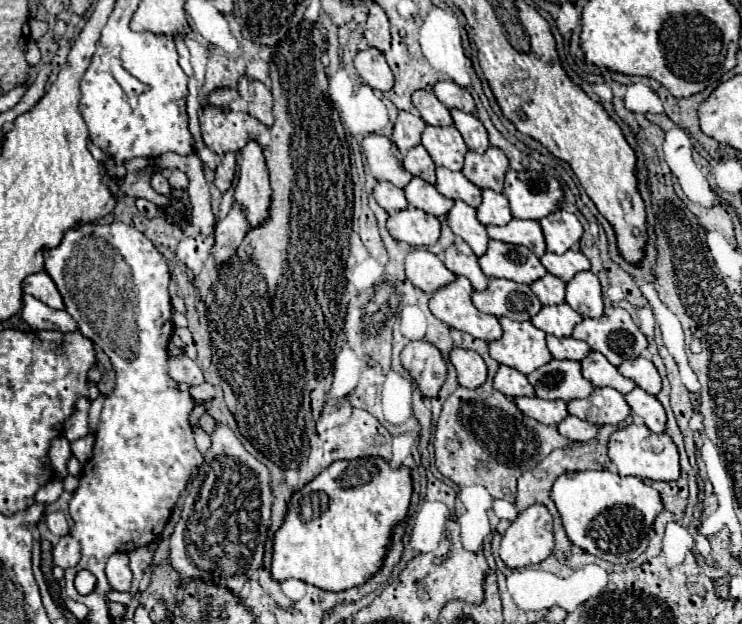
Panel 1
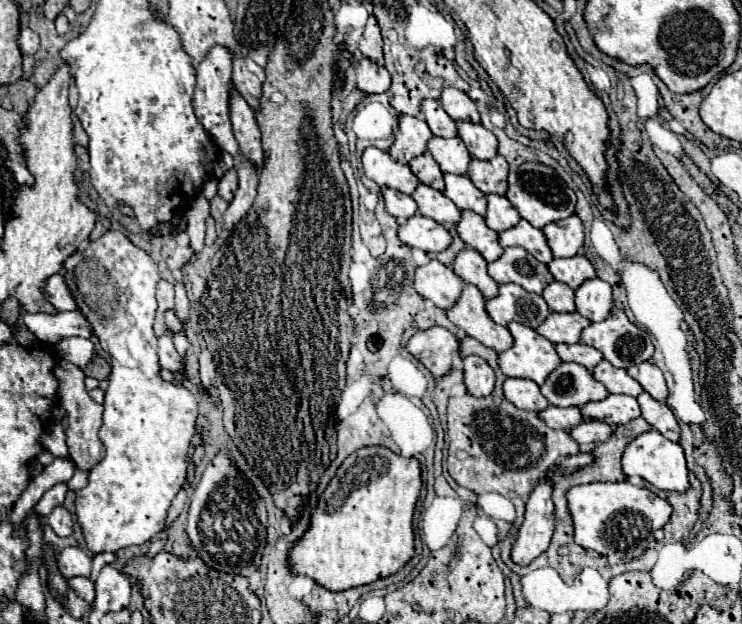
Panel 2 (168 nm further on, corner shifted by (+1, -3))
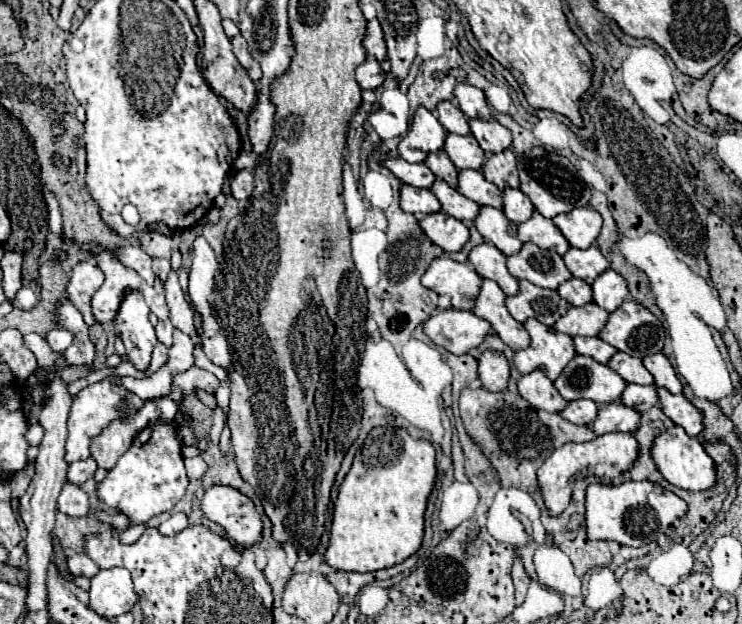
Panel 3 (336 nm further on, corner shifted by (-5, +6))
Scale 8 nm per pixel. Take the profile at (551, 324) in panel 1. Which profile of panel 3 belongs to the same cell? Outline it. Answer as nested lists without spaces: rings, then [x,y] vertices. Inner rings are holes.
[[[585,304],[581,308],[571,306],[569,312],[565,316],[561,316],[561,320],[557,320],[557,324],[553,324],[553,328],[557,332],[569,334],[569,336],[597,336],[599,330],[603,328],[603,324],[607,322],[609,312],[599,308],[597,304]]]

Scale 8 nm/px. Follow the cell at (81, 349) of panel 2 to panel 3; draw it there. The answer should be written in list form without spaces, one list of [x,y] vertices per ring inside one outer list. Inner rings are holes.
[[[79,262],[69,276],[67,282],[67,298],[69,302],[83,314],[83,320],[87,326],[95,324],[95,318],[91,314],[91,296],[101,288],[105,276],[99,270],[99,266],[89,262]]]

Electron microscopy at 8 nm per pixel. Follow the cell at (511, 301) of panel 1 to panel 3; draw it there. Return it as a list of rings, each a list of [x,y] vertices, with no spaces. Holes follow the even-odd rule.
[[[519,280],[519,294],[507,296],[505,306],[517,322],[537,318],[547,326],[555,324],[569,308],[569,304],[555,290],[539,288],[527,280]]]

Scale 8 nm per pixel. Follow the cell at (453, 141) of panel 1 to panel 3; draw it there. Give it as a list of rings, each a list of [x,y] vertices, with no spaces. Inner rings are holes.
[[[447,134],[443,150],[447,152],[447,156],[451,158],[451,162],[453,162],[459,170],[461,170],[461,168],[481,170],[483,160],[485,160],[485,152],[481,150],[481,146],[477,144],[477,140],[475,140],[471,134],[469,134],[469,136]]]

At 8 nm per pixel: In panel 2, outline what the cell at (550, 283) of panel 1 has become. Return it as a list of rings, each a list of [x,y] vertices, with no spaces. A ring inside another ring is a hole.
[[[553,281],[551,285],[547,285],[547,289],[543,291],[543,299],[547,301],[547,305],[551,305],[551,311],[559,313],[575,311],[575,291],[565,283]]]

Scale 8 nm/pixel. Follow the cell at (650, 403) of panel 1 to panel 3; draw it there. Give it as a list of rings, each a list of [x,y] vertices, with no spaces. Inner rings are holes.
[[[657,388],[657,396],[665,416],[669,416],[677,426],[685,428],[689,436],[697,436],[703,430],[699,410],[683,394],[671,394],[665,388]]]

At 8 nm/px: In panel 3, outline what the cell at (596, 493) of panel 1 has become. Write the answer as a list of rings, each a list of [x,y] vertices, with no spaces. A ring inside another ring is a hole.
[[[649,480],[623,482],[621,486],[607,486],[601,482],[589,484],[585,508],[585,526],[589,538],[615,540],[623,546],[633,548],[655,542],[659,532],[665,532],[677,518],[681,518],[687,512],[687,506],[679,496]]]

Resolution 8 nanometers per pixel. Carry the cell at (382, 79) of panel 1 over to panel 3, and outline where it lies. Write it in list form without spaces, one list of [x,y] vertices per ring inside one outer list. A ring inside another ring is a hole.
[[[367,58],[359,68],[357,68],[357,82],[361,88],[369,88],[375,90],[377,86],[381,86],[385,82],[387,74],[383,72],[381,64],[373,58]]]

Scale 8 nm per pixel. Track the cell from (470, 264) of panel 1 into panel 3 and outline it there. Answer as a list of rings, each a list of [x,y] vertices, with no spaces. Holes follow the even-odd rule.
[[[483,242],[483,244],[475,246],[469,254],[469,264],[475,268],[475,272],[481,278],[495,280],[507,296],[517,294],[519,286],[517,286],[517,280],[509,274],[507,266],[505,266],[505,254],[501,254],[493,244]]]

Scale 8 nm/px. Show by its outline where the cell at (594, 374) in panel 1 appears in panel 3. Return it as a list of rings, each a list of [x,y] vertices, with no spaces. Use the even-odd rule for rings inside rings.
[[[615,352],[609,360],[609,368],[615,370],[627,384],[635,382],[635,384],[653,384],[653,376],[647,372],[647,368],[643,366],[643,362],[639,358],[627,356],[623,352]]]

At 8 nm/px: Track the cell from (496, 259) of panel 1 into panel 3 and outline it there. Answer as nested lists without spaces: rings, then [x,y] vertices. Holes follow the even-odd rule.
[[[531,242],[523,244],[523,248],[517,254],[507,256],[507,270],[517,280],[529,280],[541,288],[553,288],[553,290],[561,282],[573,278],[557,252],[541,250]]]

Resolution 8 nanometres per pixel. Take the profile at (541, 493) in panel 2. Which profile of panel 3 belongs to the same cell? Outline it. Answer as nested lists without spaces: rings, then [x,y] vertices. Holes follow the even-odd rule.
[[[613,432],[613,434],[603,434],[597,436],[591,442],[583,442],[583,444],[565,444],[559,450],[555,450],[545,462],[543,466],[537,470],[537,482],[539,482],[539,490],[543,494],[545,506],[549,510],[549,516],[559,516],[569,500],[571,500],[571,488],[573,482],[577,482],[579,478],[585,476],[597,476],[597,478],[615,478],[621,472],[629,470],[631,464],[637,458],[637,440],[633,438],[633,434],[629,432]]]

